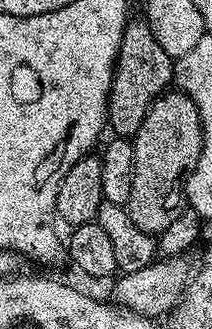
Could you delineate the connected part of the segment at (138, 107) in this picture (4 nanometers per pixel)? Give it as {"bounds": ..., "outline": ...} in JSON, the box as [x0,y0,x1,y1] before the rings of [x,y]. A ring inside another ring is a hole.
{"bounds":[106,20,174,139],"outline":[[[145,20],[127,21],[122,40],[118,63],[114,65],[114,80],[110,89],[110,103],[106,106],[106,120],[109,129],[119,138],[133,139],[134,134],[144,124],[144,116],[152,108],[154,101],[165,94],[174,82],[174,59],[160,48],[152,28]]]}

